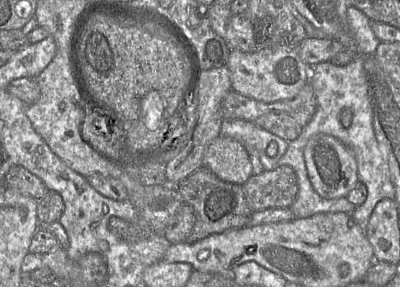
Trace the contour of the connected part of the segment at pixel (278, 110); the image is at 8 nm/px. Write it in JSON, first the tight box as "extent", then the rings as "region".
{"extent":[221,82,317,142],"region":[[[310,82],[306,83],[300,92],[292,99],[264,103],[245,97],[231,90],[221,102],[221,114],[225,119],[240,119],[251,122],[287,142],[295,140],[304,127],[311,121],[317,110],[317,99]]]}

